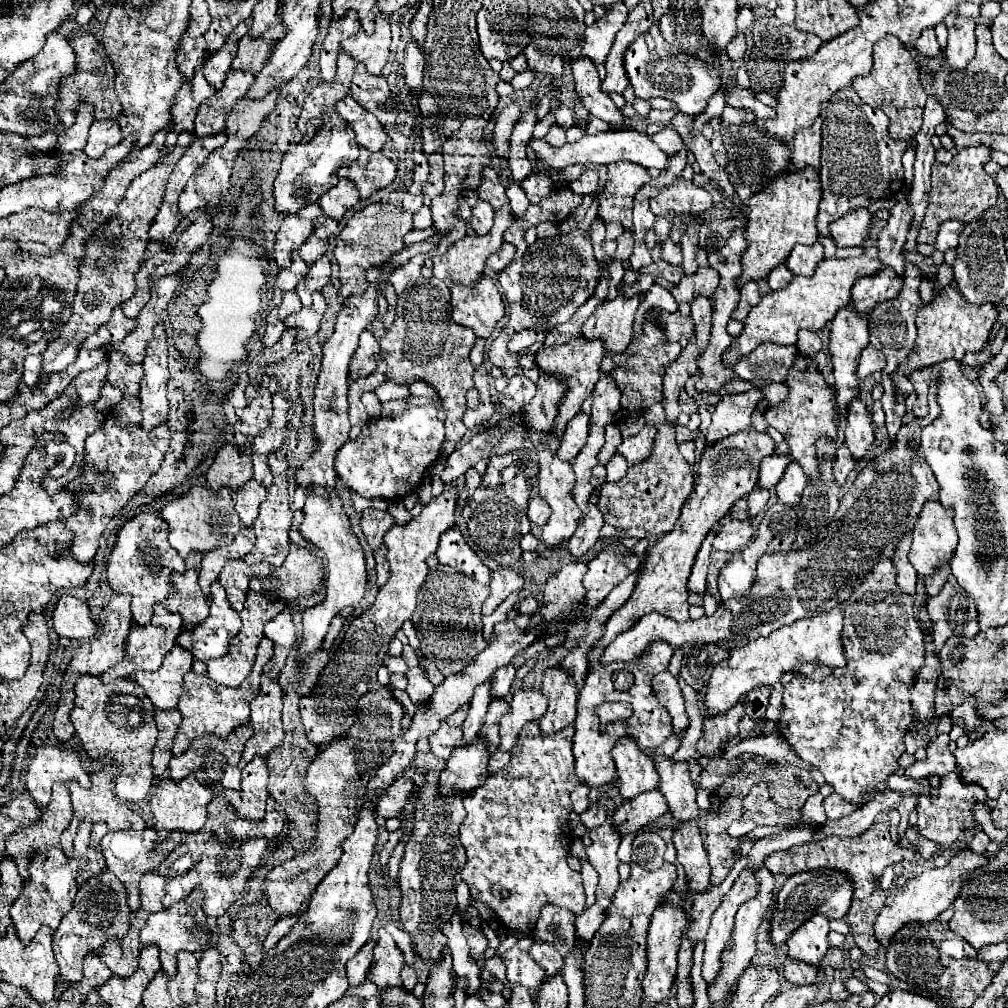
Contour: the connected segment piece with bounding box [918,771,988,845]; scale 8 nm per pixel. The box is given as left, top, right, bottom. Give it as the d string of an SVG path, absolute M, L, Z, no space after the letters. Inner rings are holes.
M956 771L940 777L938 789L940 789L940 795L936 801L932 801L932 809L918 809L918 829L920 829L920 835L930 841L936 841L942 845L952 845L964 829L974 829L970 809L976 801L986 803L988 795L980 785L966 783Z

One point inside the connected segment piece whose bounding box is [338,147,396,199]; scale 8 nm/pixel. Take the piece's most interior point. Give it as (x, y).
(372, 170)

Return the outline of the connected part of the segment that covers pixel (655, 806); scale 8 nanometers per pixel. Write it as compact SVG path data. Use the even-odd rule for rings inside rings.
M654 789L638 795L636 799L624 801L612 815L614 827L620 831L620 835L632 833L648 823L652 823L656 817L664 815L668 811L668 803L664 795Z

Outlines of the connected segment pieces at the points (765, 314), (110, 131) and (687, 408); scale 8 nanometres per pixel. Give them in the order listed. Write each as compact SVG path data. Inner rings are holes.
M866 255L848 257L848 259L832 257L818 263L812 277L796 275L786 289L770 291L766 297L762 297L762 301L756 307L752 307L752 311L744 321L742 333L732 341L728 351L722 355L722 363L726 367L734 367L734 363L740 357L748 355L764 341L778 341L778 345L794 345L796 333L800 329L808 329L808 331L822 329L830 319L834 319L838 309L850 303L854 281L866 275L874 275L880 267L882 263L878 259L868 259Z
M104 119L104 121L94 121L90 127L88 143L84 147L84 153L92 159L100 157L108 147L114 147L122 141L120 135L120 125L114 119Z
M684 388L680 391L679 405L681 411L685 414L692 415L697 412L697 404L695 400L687 394Z

